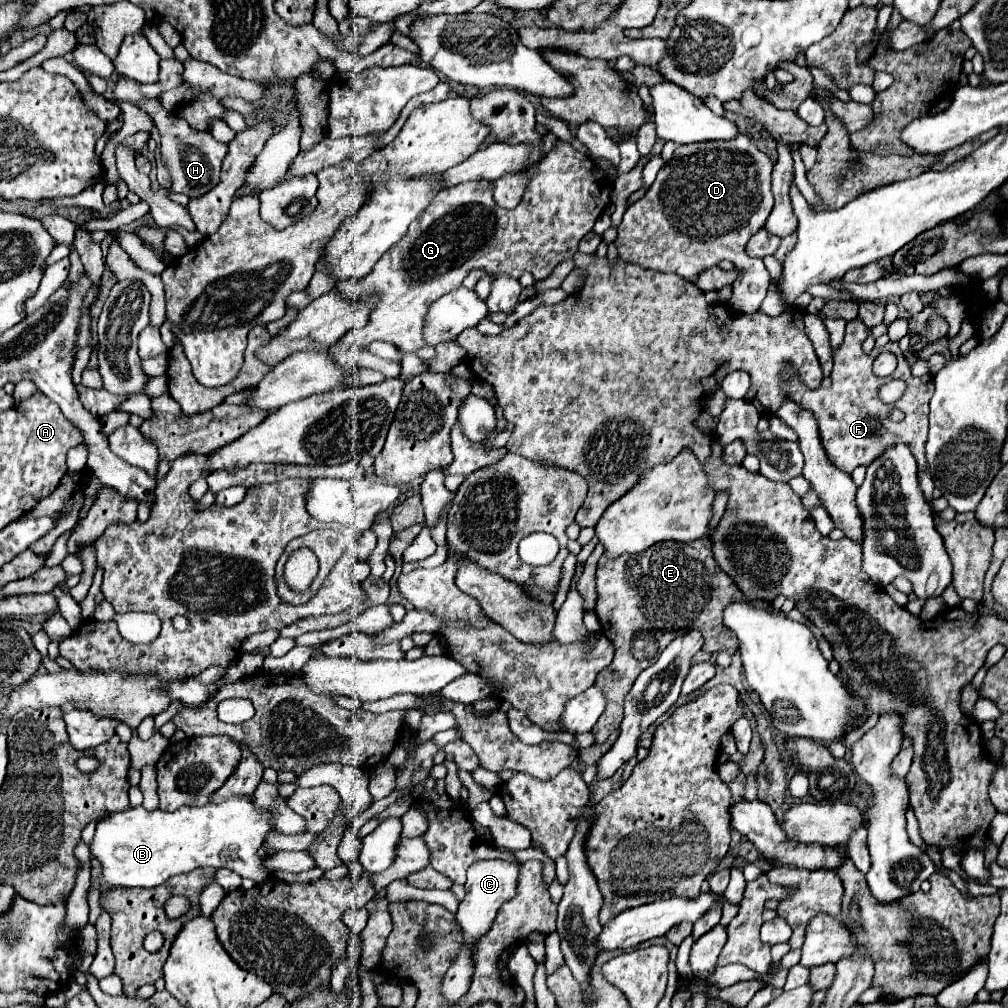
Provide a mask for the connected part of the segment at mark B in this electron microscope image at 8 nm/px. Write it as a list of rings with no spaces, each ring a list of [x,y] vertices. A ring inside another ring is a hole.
[[[230,797],[220,805],[210,801],[204,807],[180,807],[174,813],[166,813],[160,809],[146,811],[140,805],[140,807],[130,807],[126,811],[116,813],[112,815],[112,819],[110,817],[102,819],[96,825],[96,835],[90,843],[90,853],[102,865],[100,895],[106,895],[110,889],[116,889],[116,887],[124,887],[124,889],[158,887],[172,875],[190,873],[198,867],[214,867],[214,869],[226,867],[238,873],[240,877],[252,879],[254,883],[262,883],[266,877],[272,875],[268,873],[268,869],[264,869],[264,861],[260,861],[260,855],[258,855],[262,839],[270,831],[270,819],[272,819],[270,813],[258,811],[254,805],[254,799],[246,799],[246,797]]]

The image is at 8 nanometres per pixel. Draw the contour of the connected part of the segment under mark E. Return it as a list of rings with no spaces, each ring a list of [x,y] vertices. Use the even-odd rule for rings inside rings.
[[[700,537],[690,543],[664,541],[648,547],[638,555],[622,555],[614,561],[602,557],[596,571],[596,615],[602,625],[602,633],[612,641],[616,655],[604,669],[596,687],[604,691],[606,711],[600,715],[592,729],[596,743],[604,743],[612,731],[622,723],[622,701],[630,691],[636,677],[656,661],[666,645],[678,635],[698,629],[704,637],[702,651],[716,653],[724,649],[738,649],[736,637],[724,627],[724,607],[734,601],[748,601],[740,589],[728,579],[712,557],[712,543],[708,537]],[[638,619],[650,619],[646,625],[638,625]]]

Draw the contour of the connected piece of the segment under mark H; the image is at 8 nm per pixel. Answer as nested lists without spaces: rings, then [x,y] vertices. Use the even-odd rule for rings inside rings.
[[[120,79],[116,83],[114,89],[118,99],[130,101],[134,105],[138,105],[142,111],[150,113],[150,117],[154,119],[156,129],[160,131],[160,147],[162,147],[162,161],[172,177],[172,191],[174,193],[184,193],[190,199],[206,195],[208,191],[212,191],[212,187],[216,187],[216,183],[220,183],[220,171],[222,171],[222,161],[228,153],[228,147],[224,143],[218,143],[210,133],[198,133],[192,131],[188,127],[188,123],[184,123],[184,119],[174,117],[170,111],[166,111],[160,101],[156,99],[144,99],[140,95],[140,83],[128,81],[128,79]]]

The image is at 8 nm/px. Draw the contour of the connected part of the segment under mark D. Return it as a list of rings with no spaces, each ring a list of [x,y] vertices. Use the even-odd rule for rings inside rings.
[[[746,133],[720,143],[678,145],[672,161],[658,171],[654,185],[626,209],[614,243],[618,257],[644,269],[672,271],[692,283],[696,283],[700,271],[728,259],[744,271],[734,281],[730,307],[740,313],[758,311],[770,275],[762,259],[748,257],[744,247],[764,227],[772,211],[770,175],[772,161]]]

